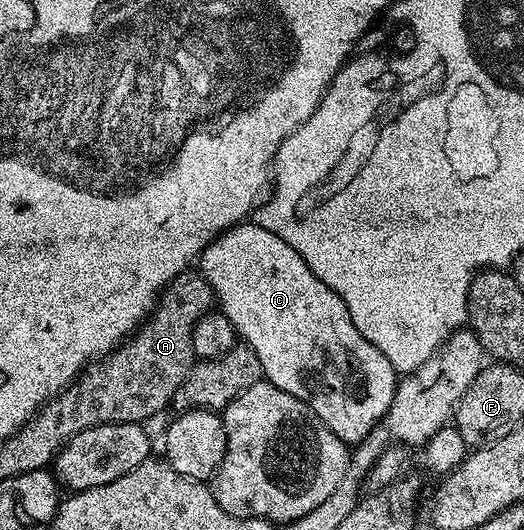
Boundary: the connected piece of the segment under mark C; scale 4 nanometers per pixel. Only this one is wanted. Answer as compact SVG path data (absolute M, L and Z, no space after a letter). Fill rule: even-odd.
M255 221L237 223L202 252L198 270L212 287L219 310L228 318L237 336L258 353L267 382L309 403L320 420L344 443L357 445L376 428L390 409L390 401L394 401L398 373L394 365L354 329L354 321L350 321L342 297L338 297L330 285L318 281L310 265L306 265L282 237L274 237L270 229Z

